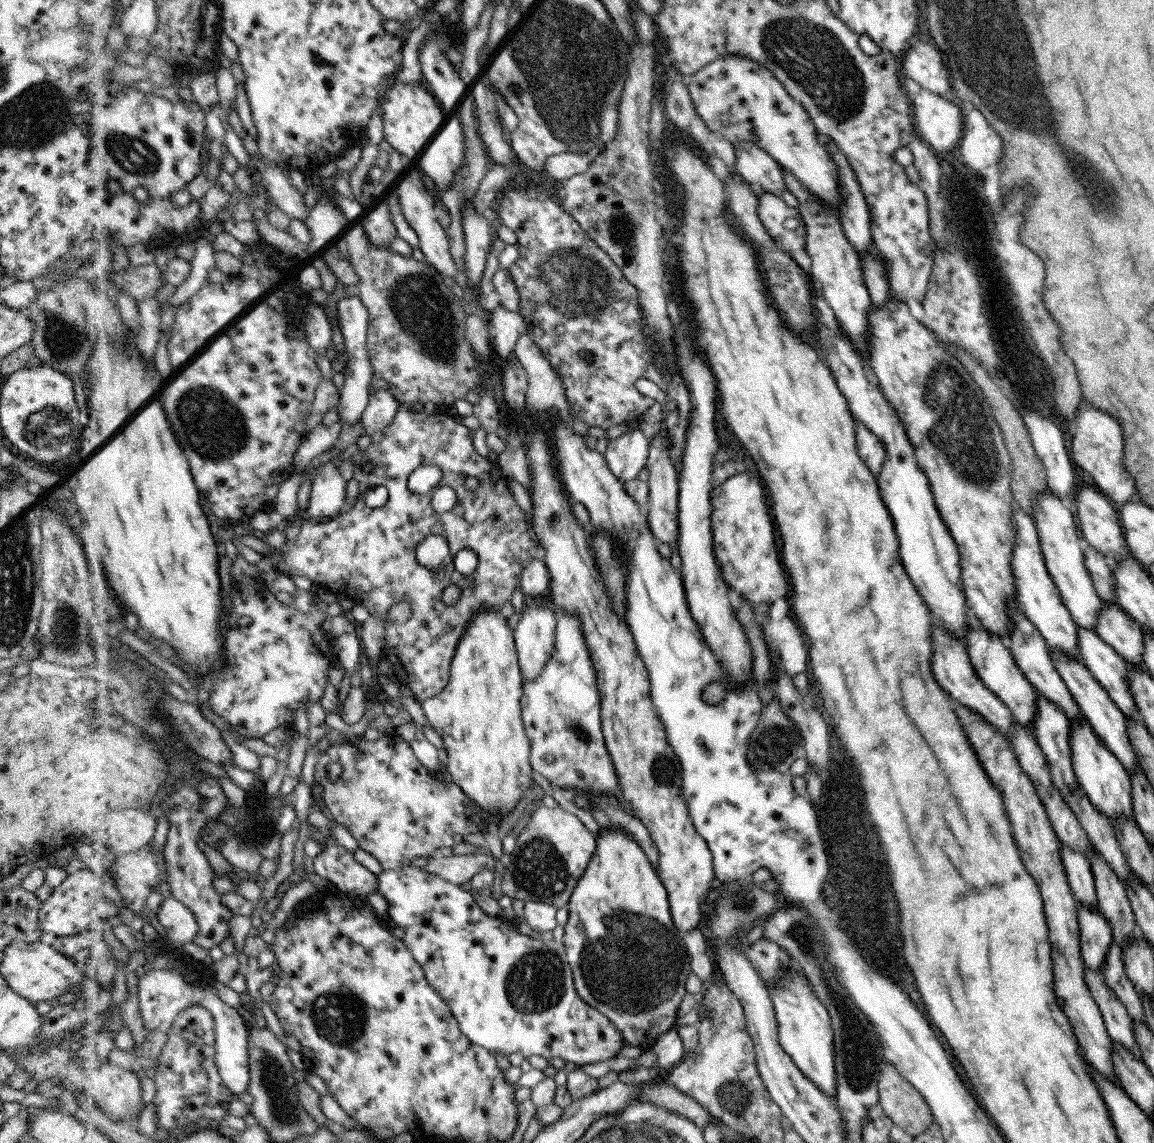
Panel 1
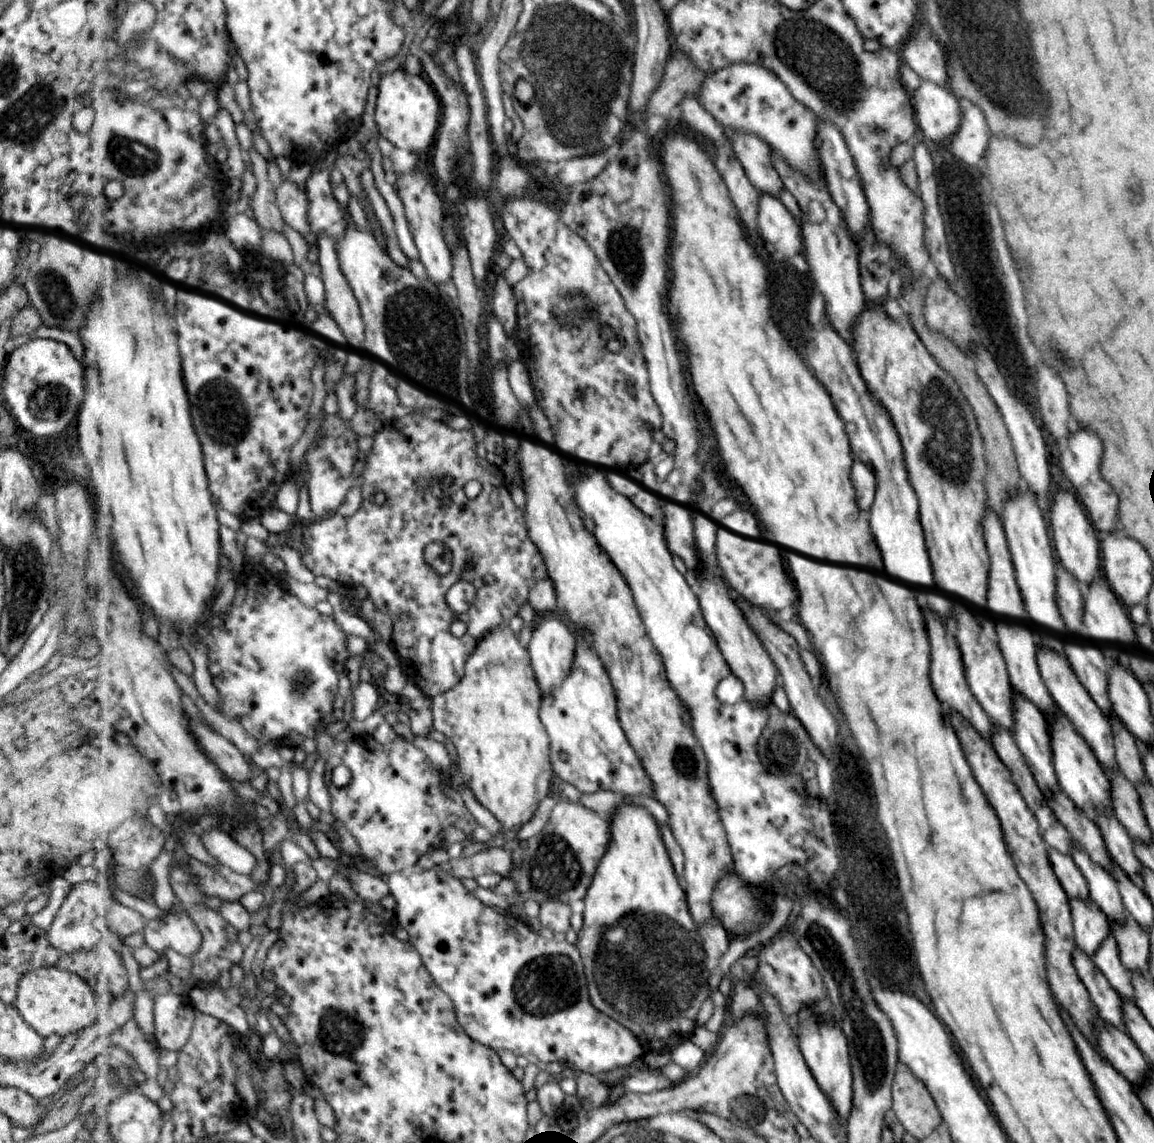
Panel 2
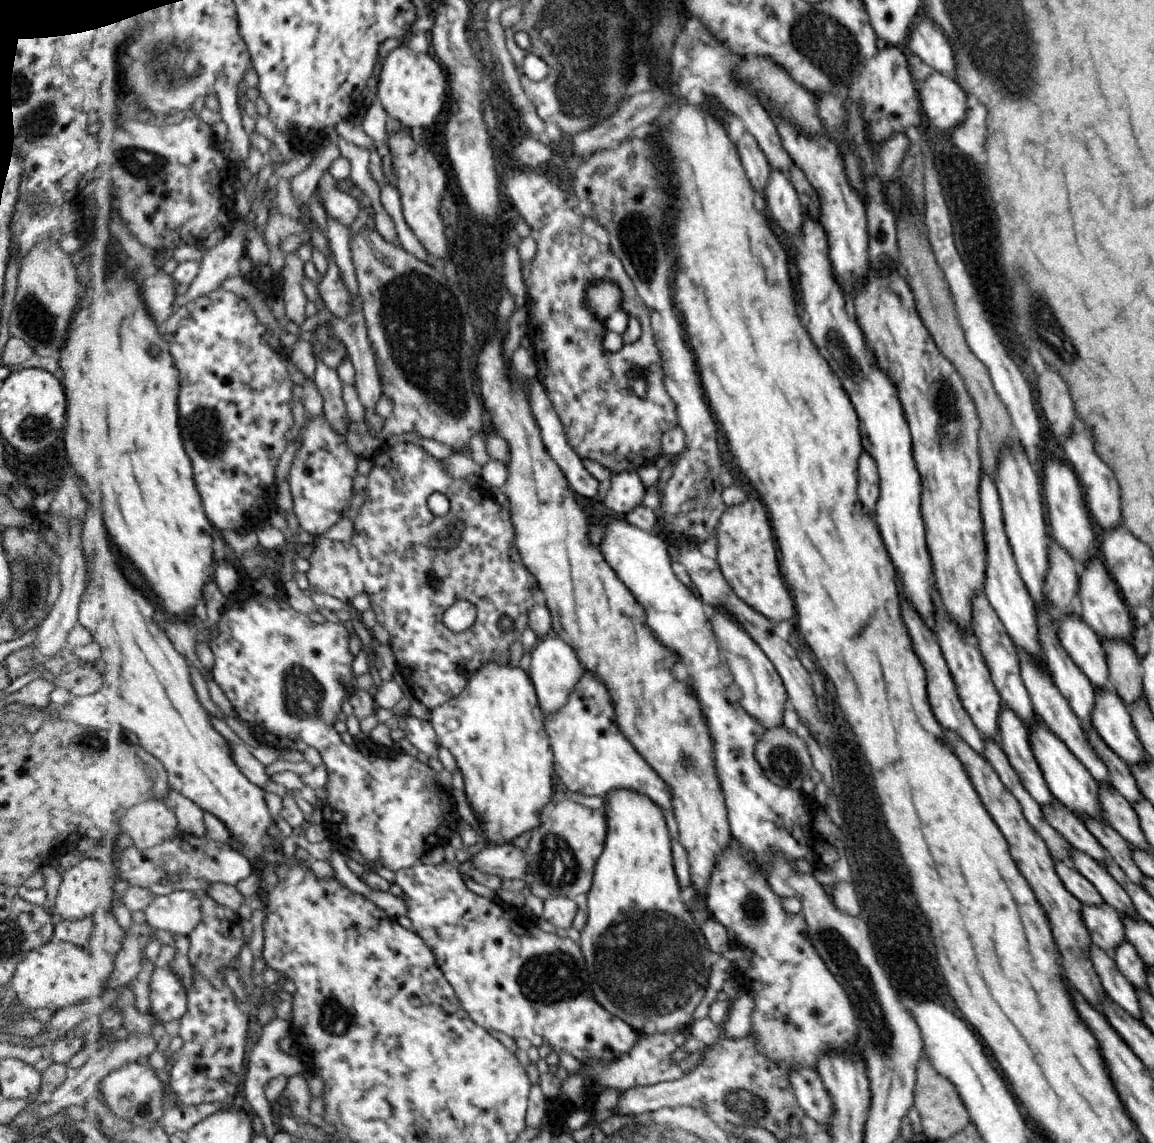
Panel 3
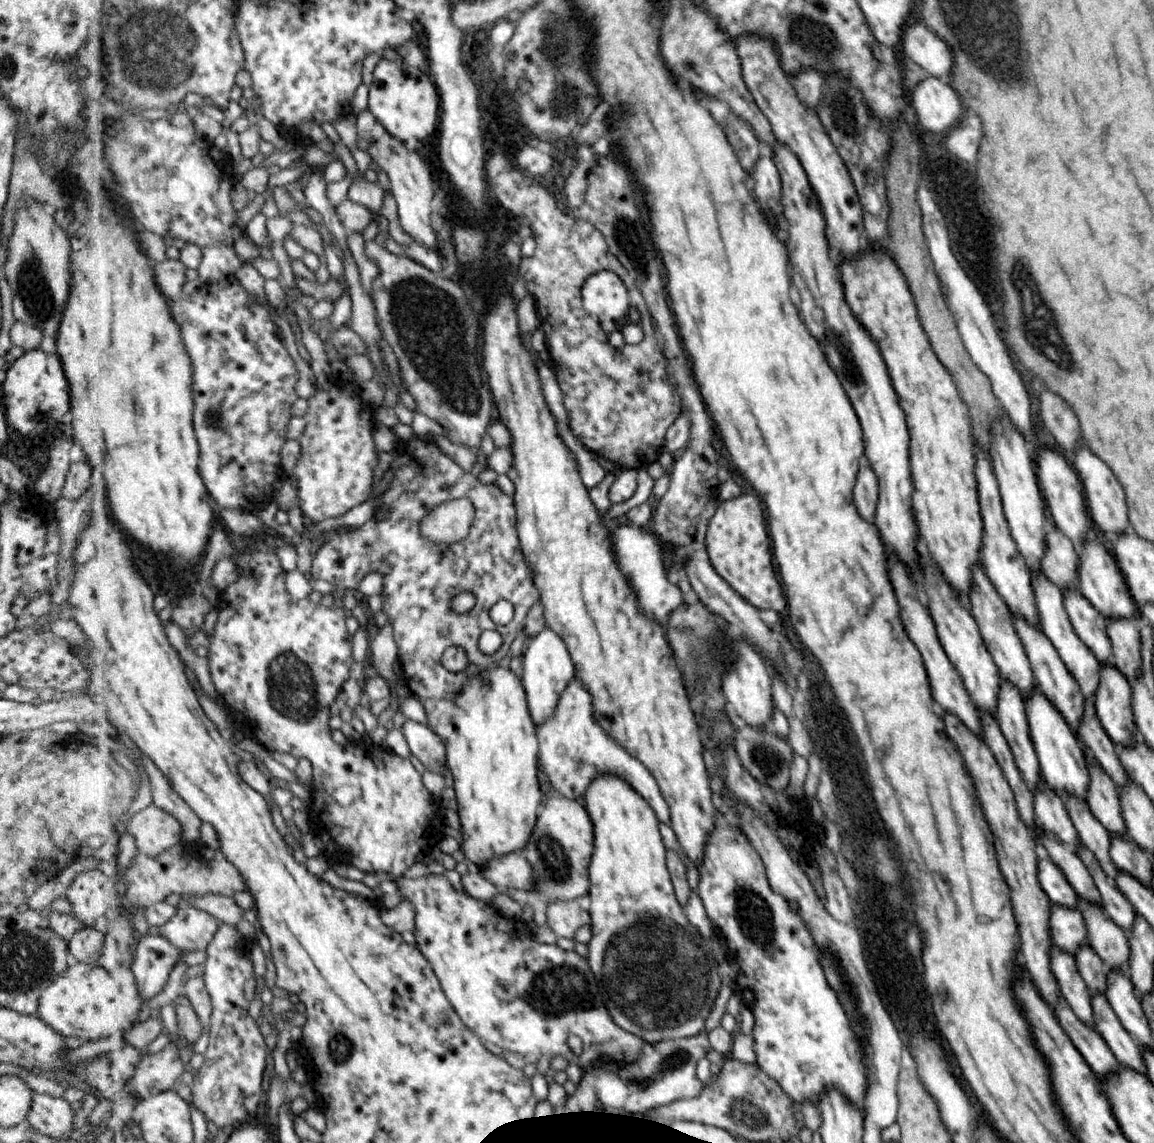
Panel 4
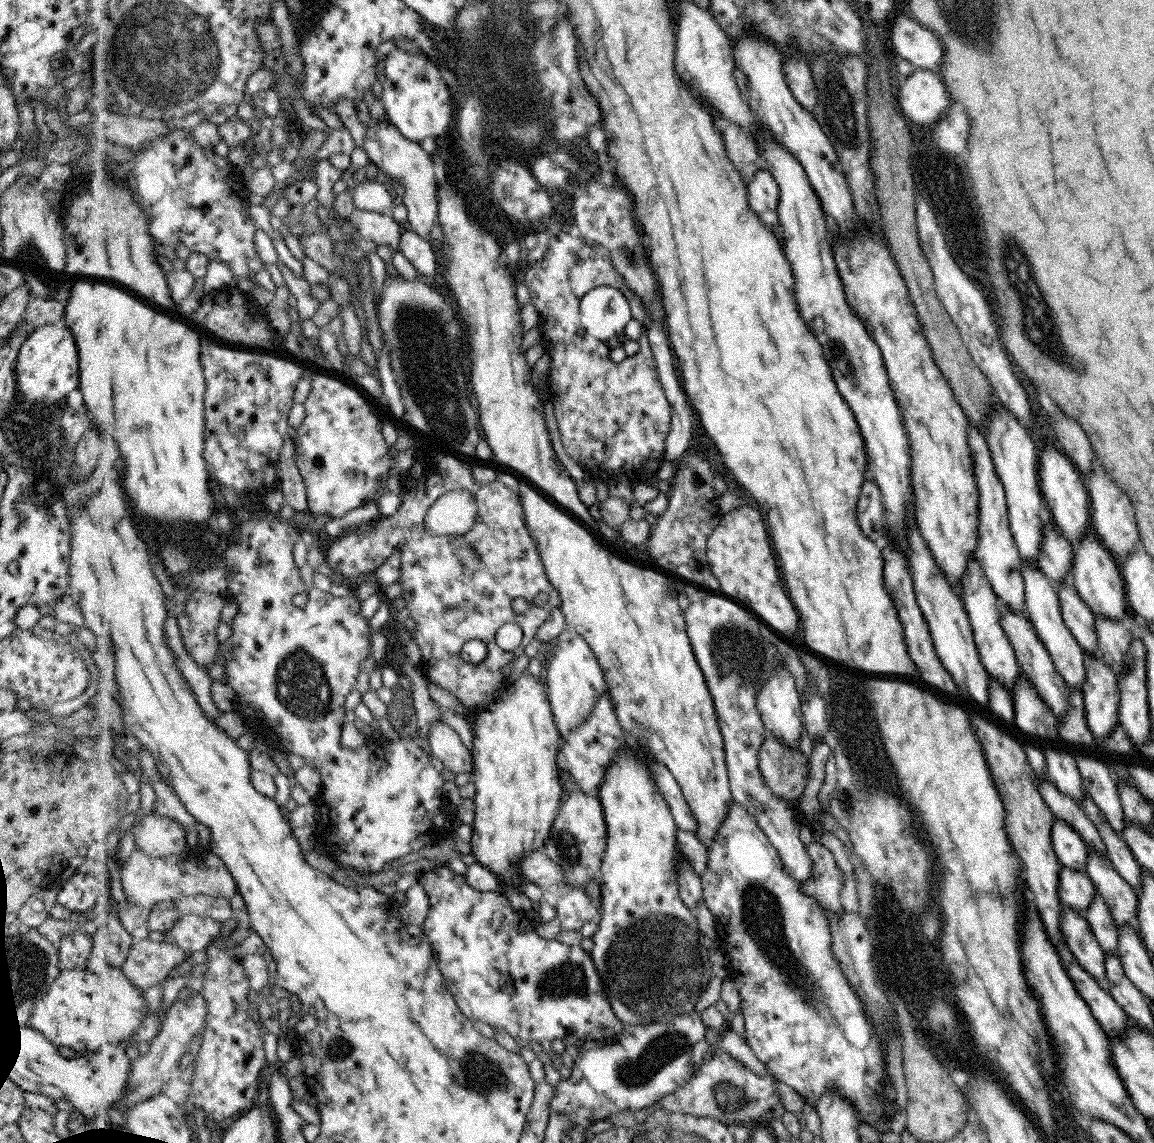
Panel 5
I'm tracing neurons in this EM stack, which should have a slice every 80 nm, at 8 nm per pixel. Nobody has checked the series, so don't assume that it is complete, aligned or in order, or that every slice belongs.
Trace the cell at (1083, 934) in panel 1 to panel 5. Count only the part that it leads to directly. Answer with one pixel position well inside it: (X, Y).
(1076, 890)

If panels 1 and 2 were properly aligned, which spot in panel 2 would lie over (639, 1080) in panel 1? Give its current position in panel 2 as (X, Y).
(654, 1091)

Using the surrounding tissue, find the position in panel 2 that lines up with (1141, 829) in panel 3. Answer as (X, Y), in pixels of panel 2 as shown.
(1136, 802)

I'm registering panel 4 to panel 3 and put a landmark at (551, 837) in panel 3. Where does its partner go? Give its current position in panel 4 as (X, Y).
(540, 839)

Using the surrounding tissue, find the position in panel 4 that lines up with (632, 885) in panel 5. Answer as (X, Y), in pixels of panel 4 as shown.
(625, 889)

